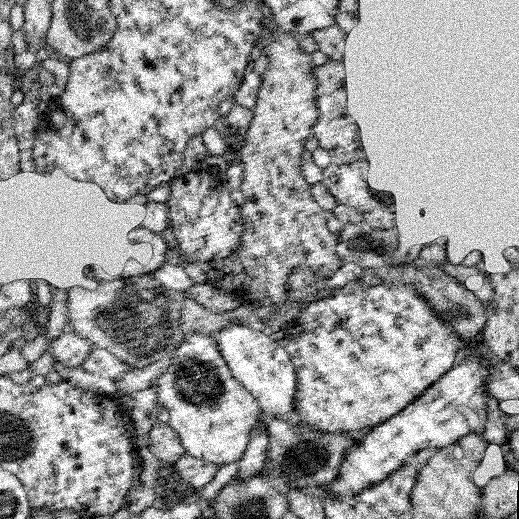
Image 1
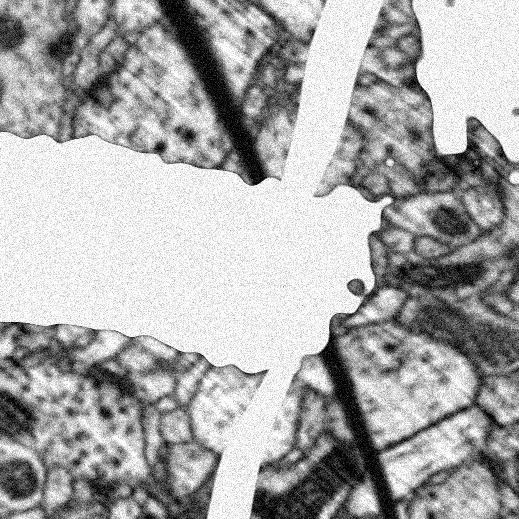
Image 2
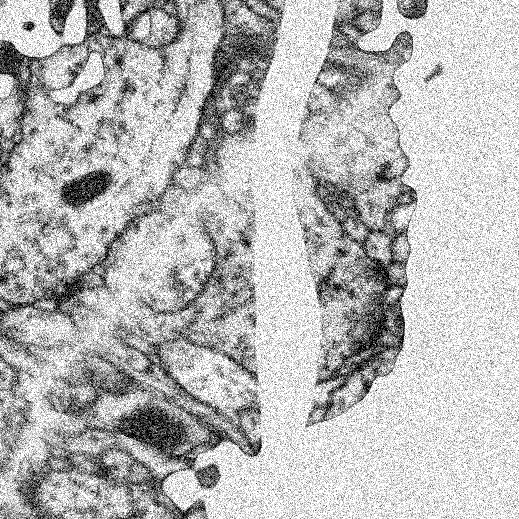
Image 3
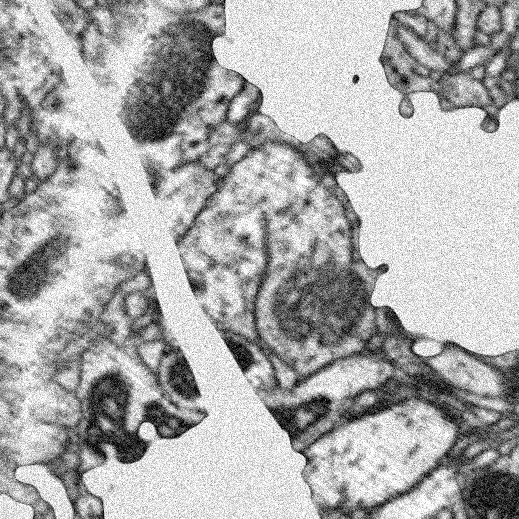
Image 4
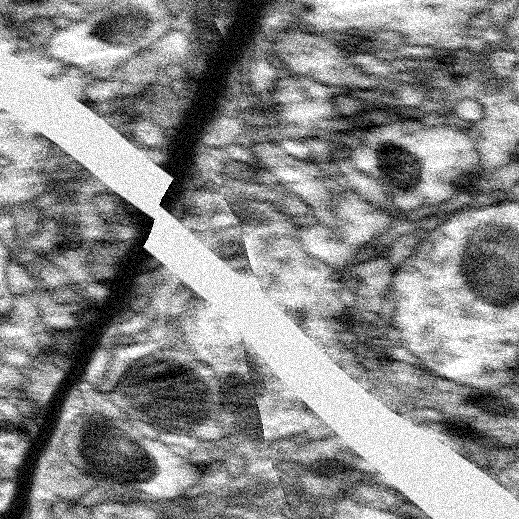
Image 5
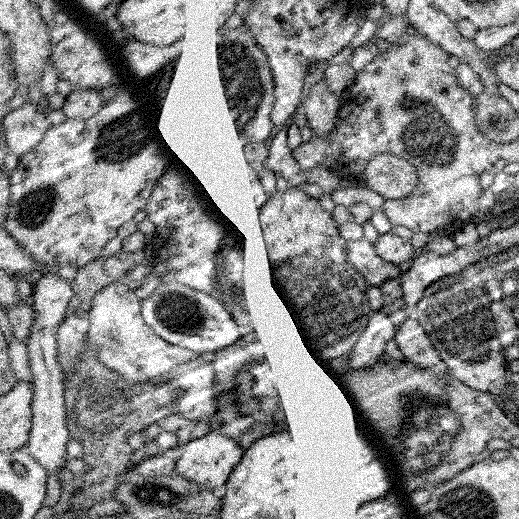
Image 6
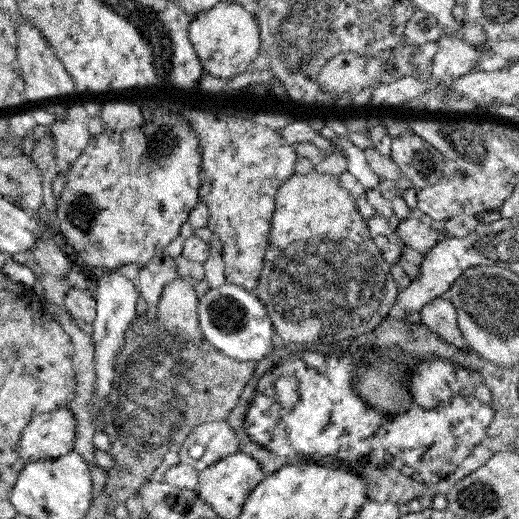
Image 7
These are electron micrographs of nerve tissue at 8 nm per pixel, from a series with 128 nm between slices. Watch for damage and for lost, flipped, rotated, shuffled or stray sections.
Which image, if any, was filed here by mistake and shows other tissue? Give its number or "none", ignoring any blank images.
5

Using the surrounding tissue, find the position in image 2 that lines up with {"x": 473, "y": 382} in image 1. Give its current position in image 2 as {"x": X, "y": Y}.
{"x": 495, "y": 413}

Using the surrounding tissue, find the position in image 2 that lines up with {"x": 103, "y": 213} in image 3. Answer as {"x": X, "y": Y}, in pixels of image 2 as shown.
{"x": 213, "y": 128}

